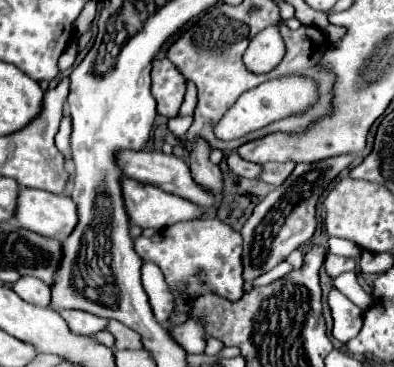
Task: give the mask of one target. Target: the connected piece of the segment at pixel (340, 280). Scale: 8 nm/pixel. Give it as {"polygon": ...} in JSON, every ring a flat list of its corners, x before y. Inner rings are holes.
{"polygon":[[355,270,343,272,341,276,337,276,337,278,333,280,333,284,335,284,335,288,337,288,339,292,343,292,357,308,367,310,367,308,373,304,373,298,357,284,357,274,355,274]]}

